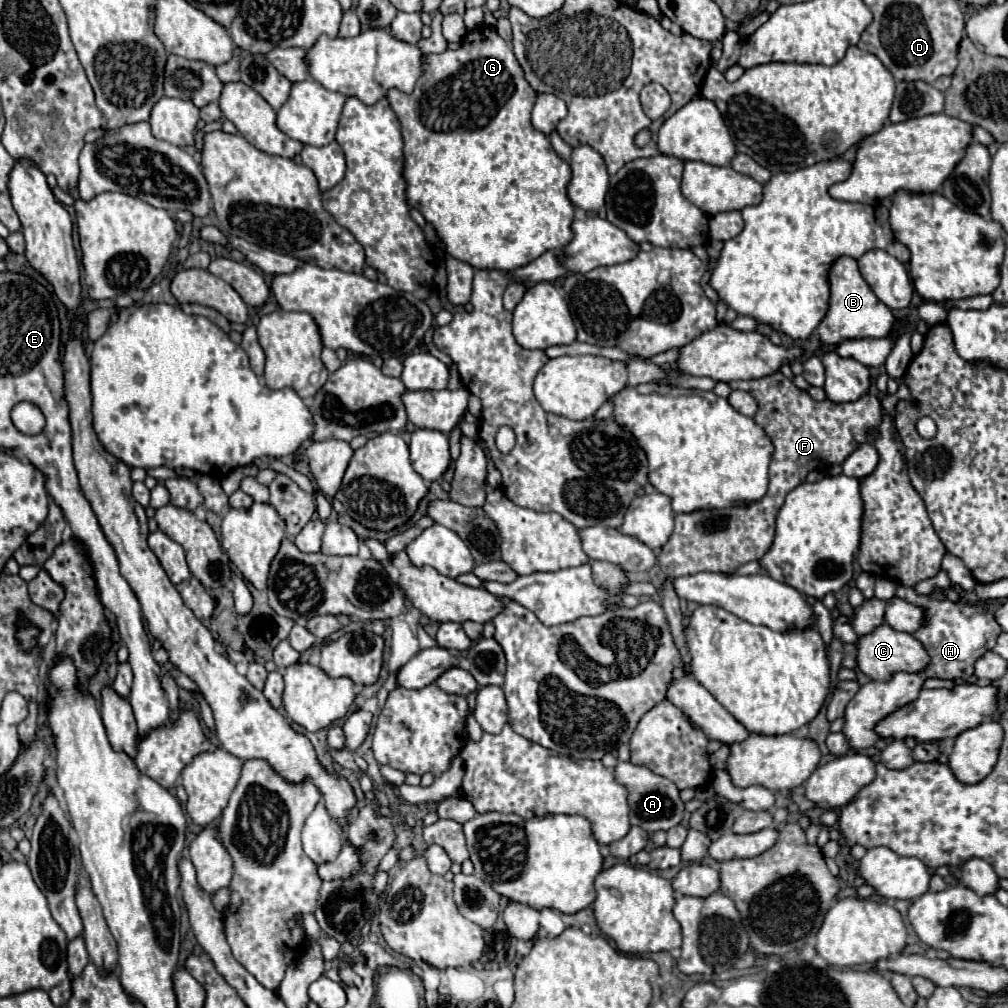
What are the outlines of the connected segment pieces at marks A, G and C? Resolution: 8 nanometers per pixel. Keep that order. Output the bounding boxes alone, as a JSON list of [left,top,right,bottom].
[[614,761,684,833],[386,25,574,271],[856,623,930,681]]

